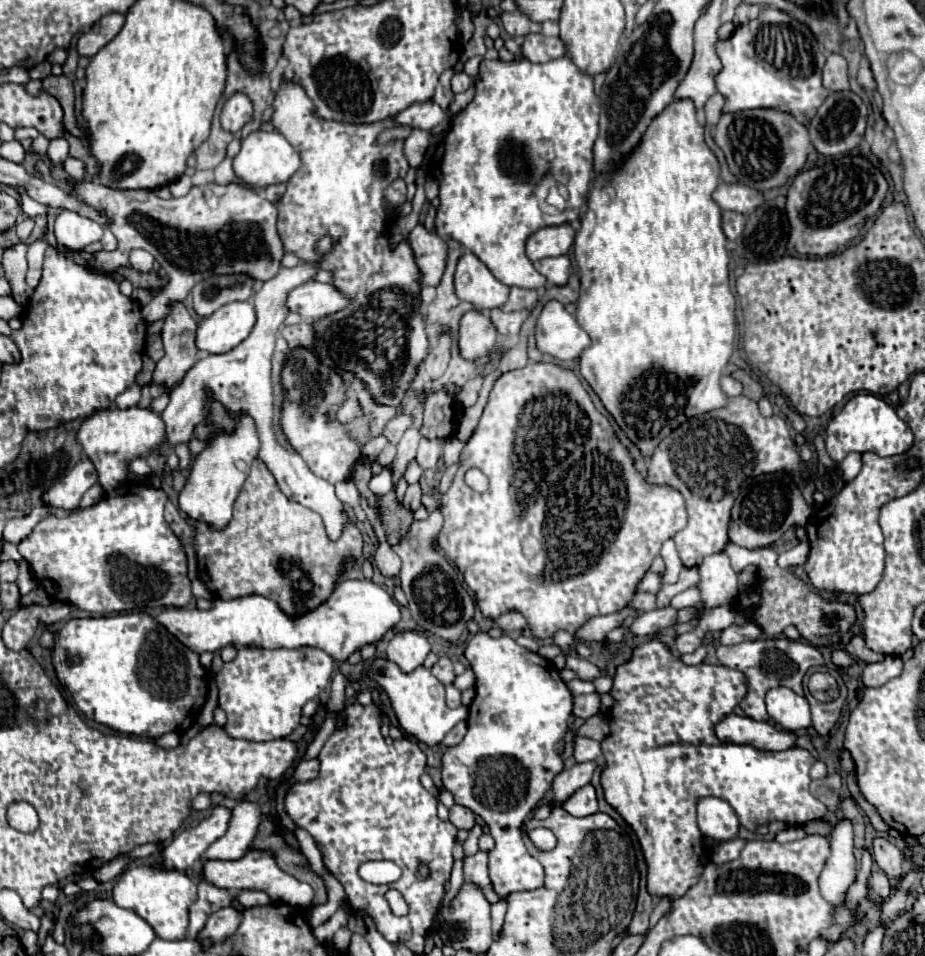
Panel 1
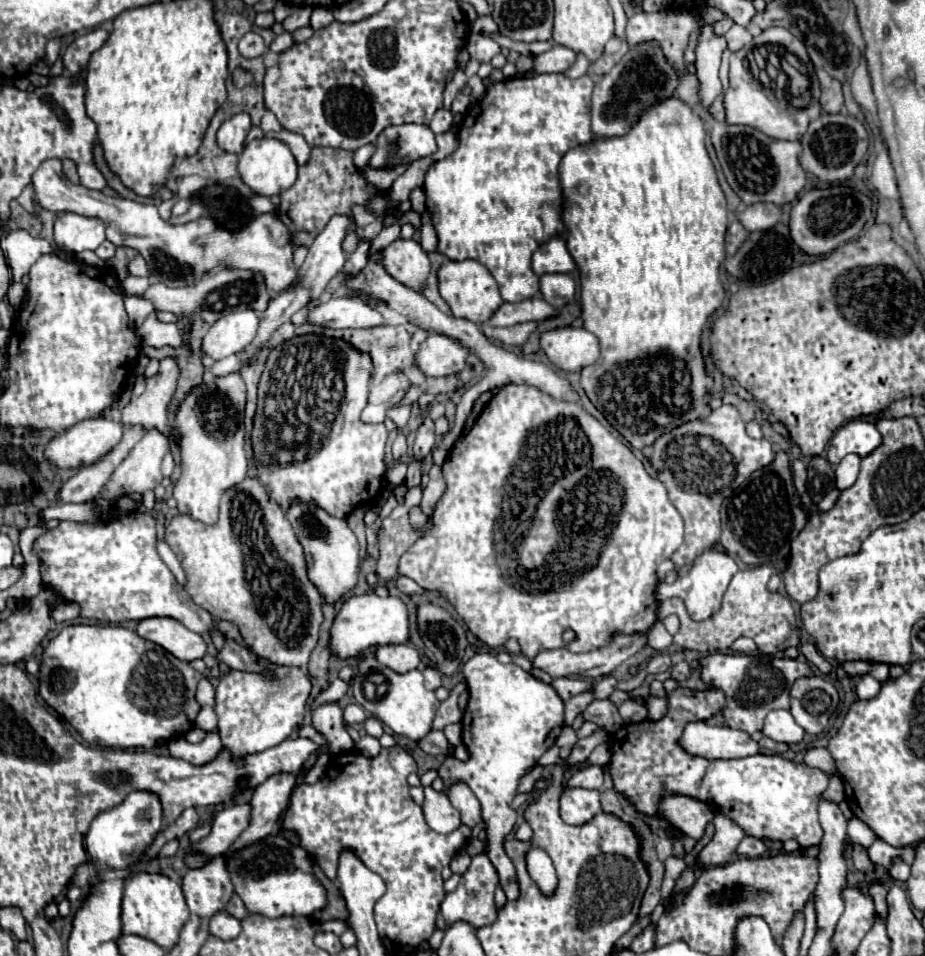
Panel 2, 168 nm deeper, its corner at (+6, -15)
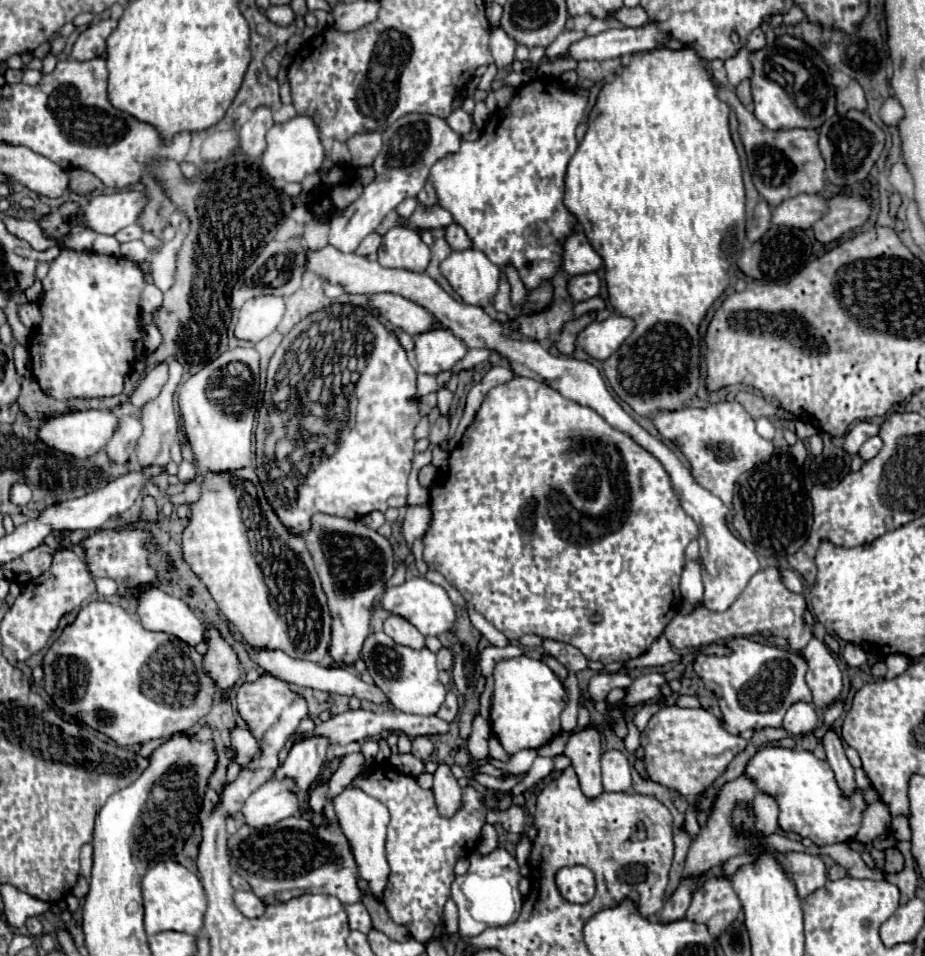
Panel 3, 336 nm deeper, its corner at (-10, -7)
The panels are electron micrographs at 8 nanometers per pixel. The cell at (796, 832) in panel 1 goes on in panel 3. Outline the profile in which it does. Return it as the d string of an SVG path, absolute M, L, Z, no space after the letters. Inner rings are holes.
M756 793L754 797L754 813L756 813L756 825L758 831L772 835L778 831L778 803L768 793Z

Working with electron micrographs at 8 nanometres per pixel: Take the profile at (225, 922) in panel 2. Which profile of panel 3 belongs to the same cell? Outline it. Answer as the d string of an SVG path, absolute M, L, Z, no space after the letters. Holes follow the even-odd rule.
M236 891L234 893L236 907L246 915L246 917L260 917L266 909L260 897L254 895L254 891Z

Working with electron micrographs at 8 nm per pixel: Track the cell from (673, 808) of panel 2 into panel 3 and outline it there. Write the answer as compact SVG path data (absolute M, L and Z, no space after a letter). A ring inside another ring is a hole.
M678 705L662 707L654 713L640 733L636 757L642 759L648 777L660 785L682 793L690 803L696 803L704 791L724 773L728 763L746 747L746 739L730 735L706 709L684 709Z

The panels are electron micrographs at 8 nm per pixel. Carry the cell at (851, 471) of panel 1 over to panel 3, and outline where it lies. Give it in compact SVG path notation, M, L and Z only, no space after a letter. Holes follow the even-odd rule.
M878 435L870 437L870 439L860 447L860 455L862 455L862 459L864 459L864 461L872 459L872 457L880 451L880 447L882 447L882 439L880 439Z

